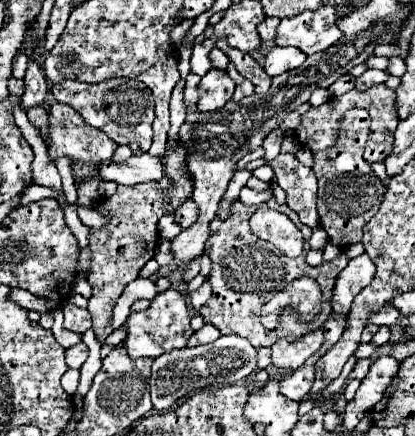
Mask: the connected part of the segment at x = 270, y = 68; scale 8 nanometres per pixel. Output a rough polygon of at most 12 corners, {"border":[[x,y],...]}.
{"border":[[275,46],[265,60],[265,72],[279,76],[305,62],[297,48]]}

